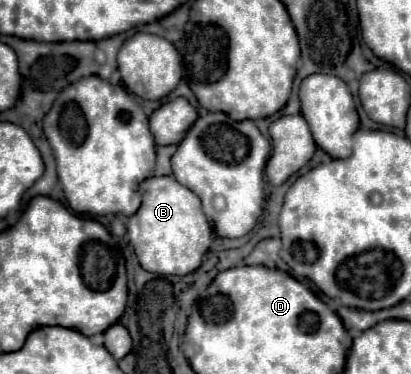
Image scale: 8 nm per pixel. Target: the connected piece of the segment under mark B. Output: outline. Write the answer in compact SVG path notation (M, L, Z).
M172 176L148 178L146 182L142 182L140 194L142 194L142 206L128 220L128 240L142 268L156 276L186 276L194 272L202 264L202 256L208 252L210 242L212 242L212 228L202 212L200 198L192 190L182 186L178 180L174 180Z

